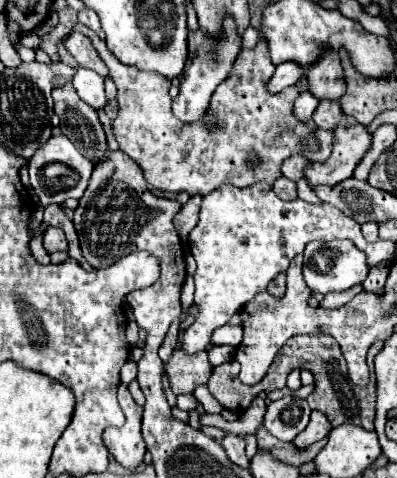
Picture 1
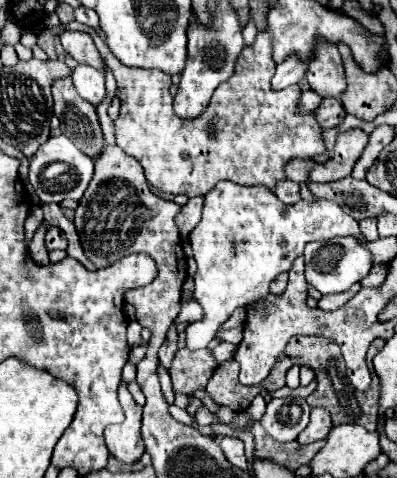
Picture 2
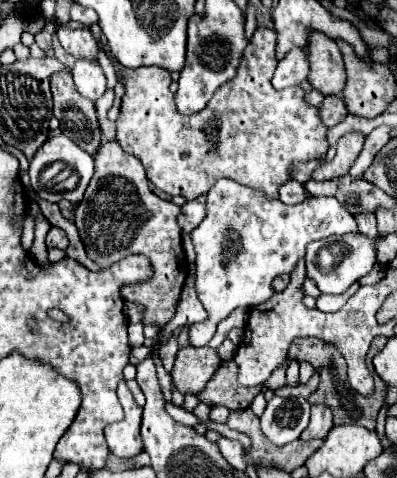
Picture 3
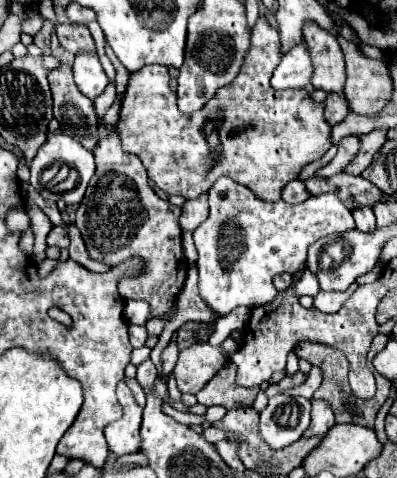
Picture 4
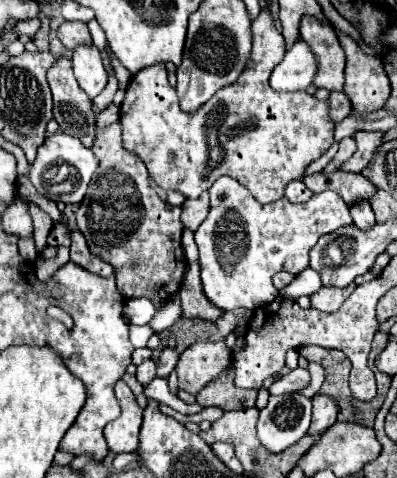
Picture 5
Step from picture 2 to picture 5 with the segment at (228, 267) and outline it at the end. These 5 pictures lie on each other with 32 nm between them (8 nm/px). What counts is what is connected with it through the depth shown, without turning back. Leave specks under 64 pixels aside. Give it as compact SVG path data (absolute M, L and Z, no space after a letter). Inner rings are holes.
M220 176L210 188L210 214L200 224L200 228L194 232L194 240L200 252L198 264L200 264L202 292L204 296L208 296L208 300L216 308L224 312L234 310L234 308L254 310L264 304L270 304L278 296L278 290L272 286L272 276L282 270L290 274L300 274L302 270L306 270L308 252L318 242L318 238L324 234L336 232L344 226L350 226L350 224L352 224L352 216L350 216L348 206L332 190L314 194L304 204L292 204L286 198L280 198L278 202L272 202L272 204L260 204L236 180L232 180L230 176Z

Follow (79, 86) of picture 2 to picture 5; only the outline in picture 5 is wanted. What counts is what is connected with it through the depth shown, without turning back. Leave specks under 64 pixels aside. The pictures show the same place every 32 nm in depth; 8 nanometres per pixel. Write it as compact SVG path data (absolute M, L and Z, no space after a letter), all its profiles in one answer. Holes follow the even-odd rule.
M80 46L74 52L74 76L88 98L96 98L104 90L108 74L102 66L102 58L96 46Z

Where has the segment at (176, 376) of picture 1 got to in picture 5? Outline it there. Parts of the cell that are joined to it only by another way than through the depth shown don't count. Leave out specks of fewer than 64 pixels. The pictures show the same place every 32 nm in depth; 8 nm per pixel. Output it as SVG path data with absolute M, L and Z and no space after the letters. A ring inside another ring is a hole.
M200 340L180 354L180 360L176 364L178 388L196 396L230 364L232 356L224 342L212 344L208 340Z

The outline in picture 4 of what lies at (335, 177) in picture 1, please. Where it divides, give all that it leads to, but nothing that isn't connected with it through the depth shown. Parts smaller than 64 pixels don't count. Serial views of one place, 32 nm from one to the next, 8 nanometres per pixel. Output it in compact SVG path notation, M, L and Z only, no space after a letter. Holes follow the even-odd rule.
M344 136L338 144L338 154L334 156L332 162L328 162L326 166L322 166L316 176L320 178L328 178L334 174L340 174L346 170L346 166L352 162L352 158L356 156L356 152L360 150L360 136Z

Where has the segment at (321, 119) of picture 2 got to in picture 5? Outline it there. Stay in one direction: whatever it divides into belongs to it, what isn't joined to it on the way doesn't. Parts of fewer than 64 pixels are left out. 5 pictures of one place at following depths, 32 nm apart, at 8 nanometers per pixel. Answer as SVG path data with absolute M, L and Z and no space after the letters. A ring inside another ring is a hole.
M332 92L328 98L328 106L330 106L330 120L332 122L342 122L352 112L350 100L346 98L344 92Z

